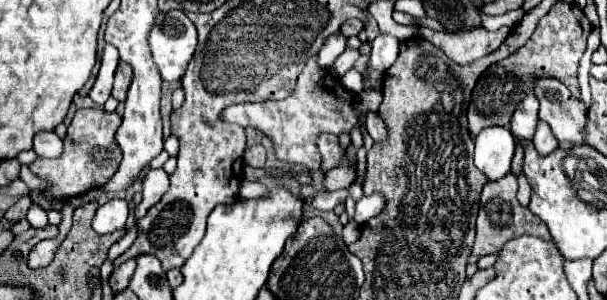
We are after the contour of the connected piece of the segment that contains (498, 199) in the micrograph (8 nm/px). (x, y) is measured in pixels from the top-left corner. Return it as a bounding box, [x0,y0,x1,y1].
[470,173,550,263]

